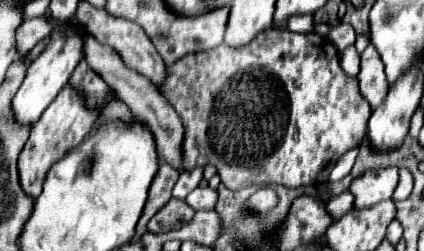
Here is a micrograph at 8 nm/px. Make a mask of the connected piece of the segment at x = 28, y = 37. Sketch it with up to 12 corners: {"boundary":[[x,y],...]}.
{"boundary":[[45,16],[25,20],[17,32],[19,54],[31,52],[53,30]]}

